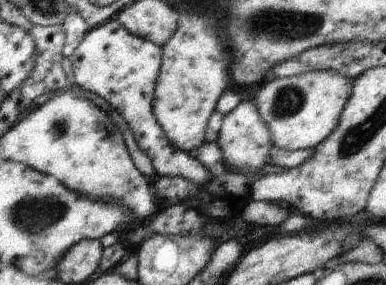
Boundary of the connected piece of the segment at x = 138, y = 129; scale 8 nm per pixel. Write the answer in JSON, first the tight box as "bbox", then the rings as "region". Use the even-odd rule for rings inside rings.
{"bbox":[69,20,208,185],"region":[[[117,20],[106,22],[90,28],[69,57],[74,71],[72,81],[124,118],[139,149],[152,161],[154,178],[184,177],[195,185],[207,183],[208,169],[186,151],[173,147],[154,116],[152,105],[162,55],[162,47],[128,32]]]}

